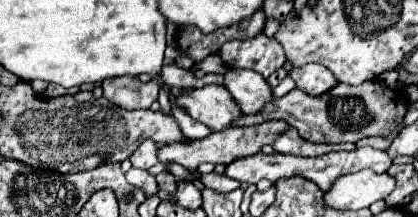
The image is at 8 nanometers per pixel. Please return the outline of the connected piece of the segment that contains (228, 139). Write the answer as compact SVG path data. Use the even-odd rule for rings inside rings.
M268 121L256 127L230 127L222 133L210 133L204 139L184 139L180 143L170 143L158 149L158 159L160 163L178 163L182 167L186 167L188 171L196 171L200 163L208 161L208 163L222 163L228 165L234 159L240 157L248 157L258 153L264 145L272 145L282 133L286 133L290 129L290 125L286 121Z

